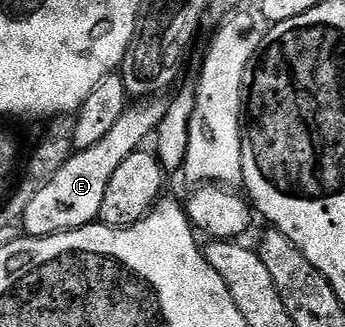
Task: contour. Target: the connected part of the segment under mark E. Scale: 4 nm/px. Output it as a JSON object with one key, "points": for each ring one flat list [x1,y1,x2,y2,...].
{"points":[[142,99,137,103,131,104,124,115,120,115,116,127,100,139,100,143,94,144,93,147,77,150,36,191,32,198,32,203,24,210,24,215,20,222,20,229,28,237,51,237,57,233,67,233,73,229,82,229,86,225,95,224,100,215,100,203,104,203,104,191,108,191,108,179,112,179,116,167,128,159,128,155,139,152,143,148,142,140,149,138,155,132,164,119,166,110,166,101,154,101,158,99]]}

